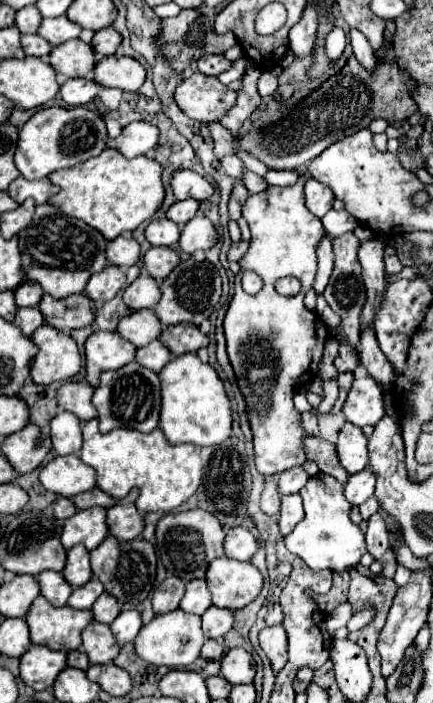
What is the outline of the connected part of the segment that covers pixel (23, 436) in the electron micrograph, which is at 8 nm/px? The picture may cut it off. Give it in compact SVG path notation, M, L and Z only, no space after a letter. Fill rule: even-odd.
M27 424L23 430L9 434L3 440L1 454L7 458L7 462L11 462L17 474L27 474L43 462L49 450L51 450L49 434L45 434L33 424Z

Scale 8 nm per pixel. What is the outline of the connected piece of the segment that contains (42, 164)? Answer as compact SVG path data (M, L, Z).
M85 106L75 108L41 108L21 128L15 152L15 166L27 180L47 178L51 172L71 168L93 156L99 156L107 146L105 122L97 112Z

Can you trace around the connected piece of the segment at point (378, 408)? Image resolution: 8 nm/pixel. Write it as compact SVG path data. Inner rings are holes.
M371 376L355 378L349 390L349 396L343 404L343 414L347 422L359 428L367 424L375 426L385 416L381 386Z

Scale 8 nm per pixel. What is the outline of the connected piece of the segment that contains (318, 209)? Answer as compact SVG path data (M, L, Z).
M309 178L305 184L305 206L317 216L323 218L333 208L333 192L329 186L323 186L315 178Z

